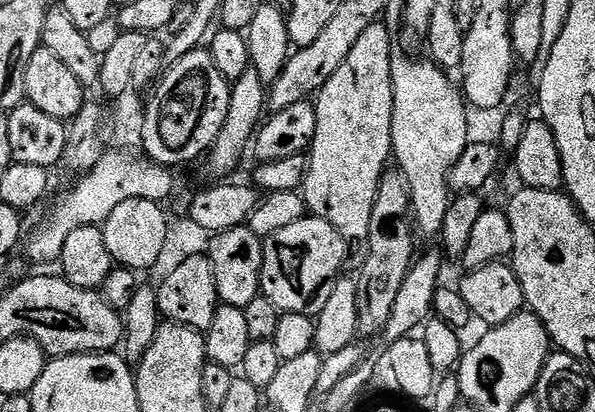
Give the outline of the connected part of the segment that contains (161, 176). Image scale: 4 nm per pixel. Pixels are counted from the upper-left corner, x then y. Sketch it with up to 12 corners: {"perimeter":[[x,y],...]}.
{"perimeter":[[107,152],[29,233],[28,258],[55,263],[74,228],[103,227],[126,200],[161,204],[171,169]]}

